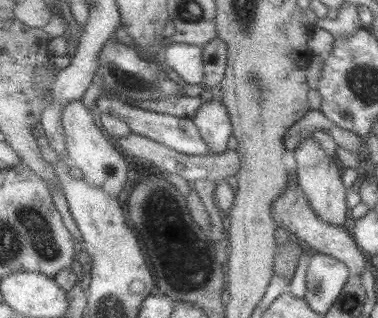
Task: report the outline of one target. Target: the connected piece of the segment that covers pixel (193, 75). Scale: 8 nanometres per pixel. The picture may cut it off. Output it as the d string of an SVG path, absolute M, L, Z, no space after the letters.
M168 43L164 46L163 61L188 83L200 84L203 80L203 46Z

